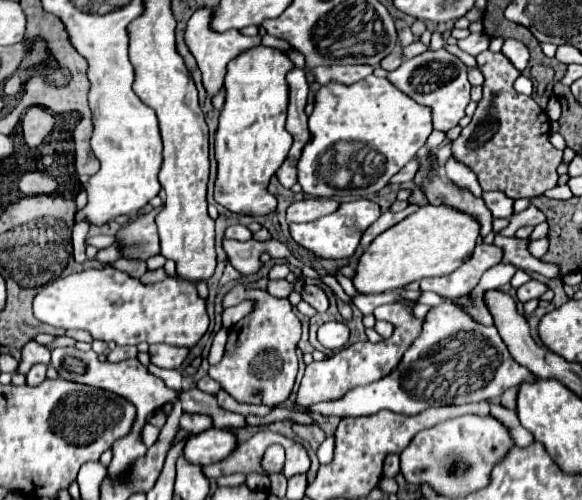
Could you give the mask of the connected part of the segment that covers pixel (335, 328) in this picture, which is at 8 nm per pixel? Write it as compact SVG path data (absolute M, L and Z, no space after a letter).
M336 321L321 325L317 331L317 339L327 349L341 349L348 343L350 330L346 324Z

